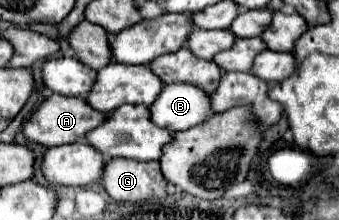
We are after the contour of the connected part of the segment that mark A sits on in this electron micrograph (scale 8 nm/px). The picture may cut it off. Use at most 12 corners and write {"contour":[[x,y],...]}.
{"contour":[[50,94],[24,124],[44,148],[84,140],[104,122],[84,98]]}

